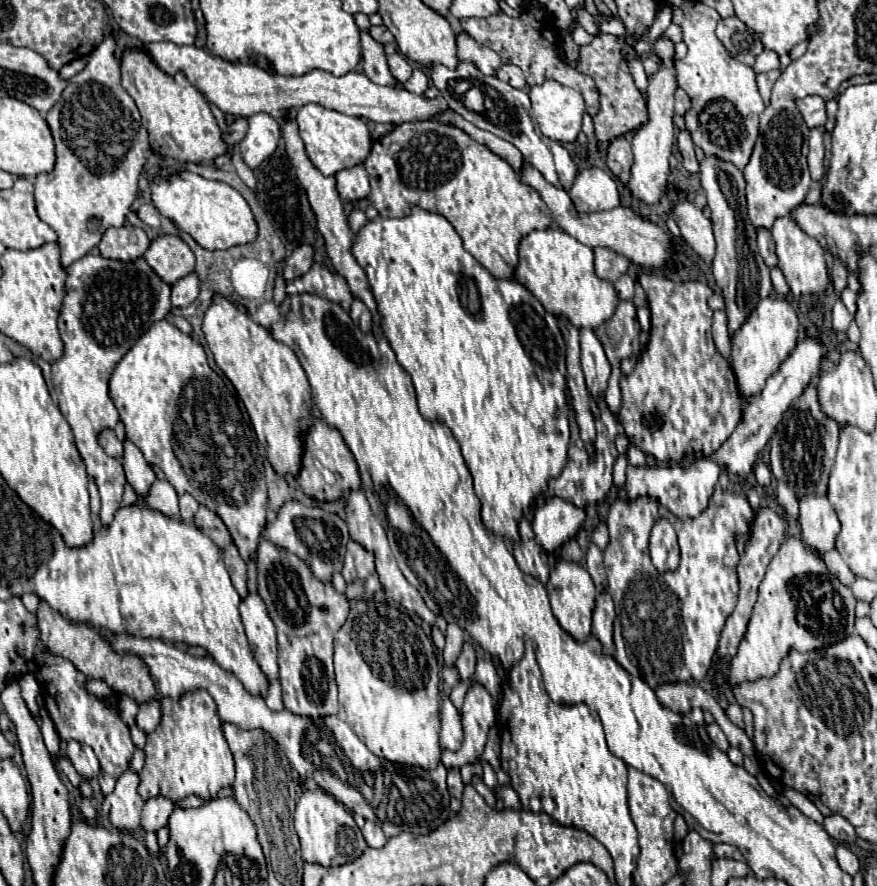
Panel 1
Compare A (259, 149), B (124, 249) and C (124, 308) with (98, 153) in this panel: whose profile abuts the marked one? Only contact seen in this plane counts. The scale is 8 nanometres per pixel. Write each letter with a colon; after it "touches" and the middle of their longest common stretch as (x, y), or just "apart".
A: apart
B: touches (107, 229)
C: touches (79, 259)

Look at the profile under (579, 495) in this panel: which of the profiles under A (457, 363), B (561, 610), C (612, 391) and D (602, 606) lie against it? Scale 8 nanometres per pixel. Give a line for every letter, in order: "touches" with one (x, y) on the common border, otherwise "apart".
A: touches (566, 456)
B: apart
C: touches (609, 409)
D: apart

